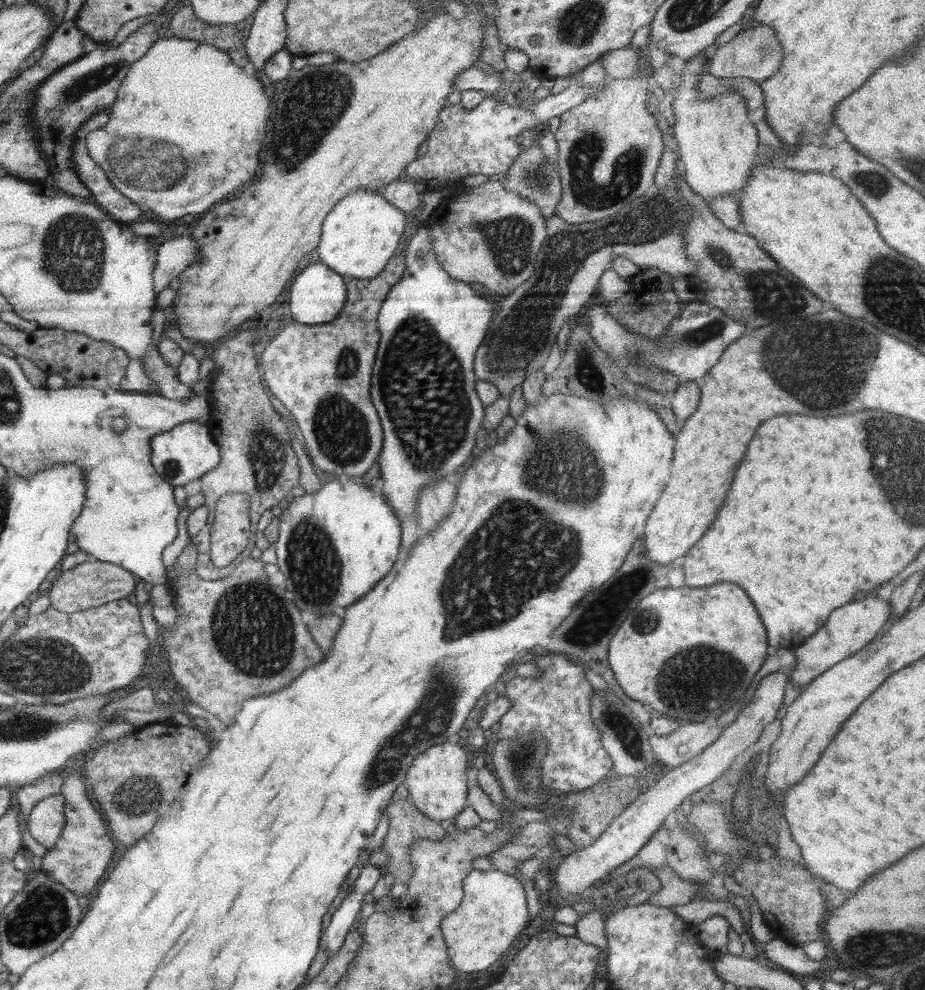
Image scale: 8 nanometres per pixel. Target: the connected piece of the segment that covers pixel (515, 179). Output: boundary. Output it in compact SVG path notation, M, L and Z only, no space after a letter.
M535 140L530 148L522 148L514 164L498 178L506 189L532 199L546 218L555 214L560 202L562 178L557 164L548 164L544 157L539 140Z

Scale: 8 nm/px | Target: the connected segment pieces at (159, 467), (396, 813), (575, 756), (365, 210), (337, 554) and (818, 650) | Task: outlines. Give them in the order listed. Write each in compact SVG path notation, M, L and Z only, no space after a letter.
M194 421L182 422L170 431L154 435L150 439L150 450L152 466L173 487L186 486L191 480L196 480L214 469L220 461L220 450L212 440L208 428L205 424Z
M393 796L387 807L388 833L384 837L382 848L386 850L388 863L386 863L386 873L391 874L396 882L407 884L411 878L414 868L410 866L408 858L408 847L412 845L414 839L430 839L440 841L446 832L438 821L434 821L419 812L410 798Z
M561 654L537 656L533 662L542 669L540 678L534 680L516 675L500 684L501 693L510 698L512 704L499 720L499 730L492 735L490 743L497 744L500 739L516 739L530 731L542 733L549 743L548 755L542 765L544 785L566 793L583 791L613 772L610 756L600 741L601 734L590 716L593 688L586 679L585 668Z
M354 189L326 215L318 254L326 266L343 278L374 278L382 273L400 244L408 215L388 202L382 192Z
M330 477L323 479L322 487L316 492L306 491L302 496L291 496L288 501L288 507L279 516L278 540L274 545L278 568L286 576L286 590L294 594L298 609L324 615L336 606L346 608L370 591L397 561L402 550L402 525L379 489L356 478L340 482Z
M868 594L850 606L840 606L830 614L830 618L812 636L806 638L801 645L795 645L796 663L789 672L789 682L794 685L806 686L812 679L834 666L837 662L852 656L868 645L876 635L890 622L892 607L888 601Z

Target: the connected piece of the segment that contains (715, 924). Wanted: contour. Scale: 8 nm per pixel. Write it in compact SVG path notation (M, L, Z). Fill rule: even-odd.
M712 916L702 921L698 928L698 944L710 952L714 952L716 957L727 953L728 932L730 922L724 916Z

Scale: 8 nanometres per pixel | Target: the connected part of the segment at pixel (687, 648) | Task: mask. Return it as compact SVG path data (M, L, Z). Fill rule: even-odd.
M718 582L706 588L685 584L677 589L658 589L640 599L636 610L626 616L612 636L608 660L616 681L630 698L680 720L704 722L708 716L730 710L742 698L766 660L766 642L760 616L740 586L734 582Z

